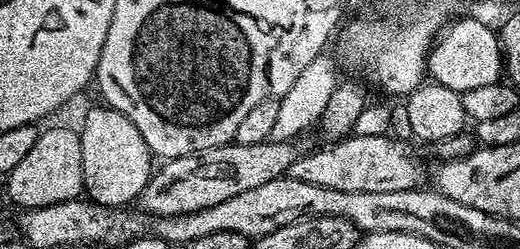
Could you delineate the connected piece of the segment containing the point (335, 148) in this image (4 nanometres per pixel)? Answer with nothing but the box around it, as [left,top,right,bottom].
[287,131,425,191]

